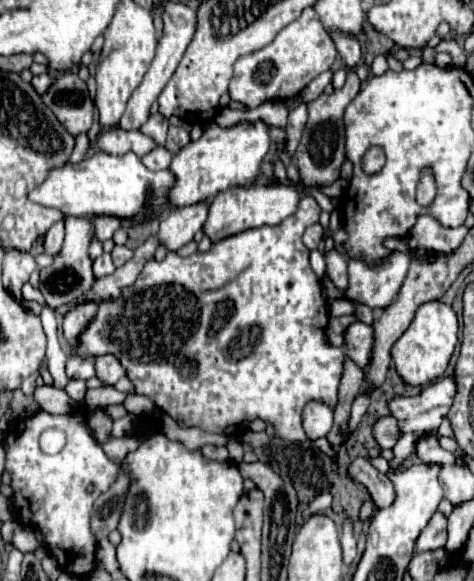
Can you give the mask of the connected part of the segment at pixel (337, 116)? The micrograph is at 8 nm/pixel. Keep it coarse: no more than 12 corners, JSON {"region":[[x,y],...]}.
{"region":[[355,70],[333,94],[307,104],[295,162],[307,186],[339,178],[343,112],[357,96]]}

